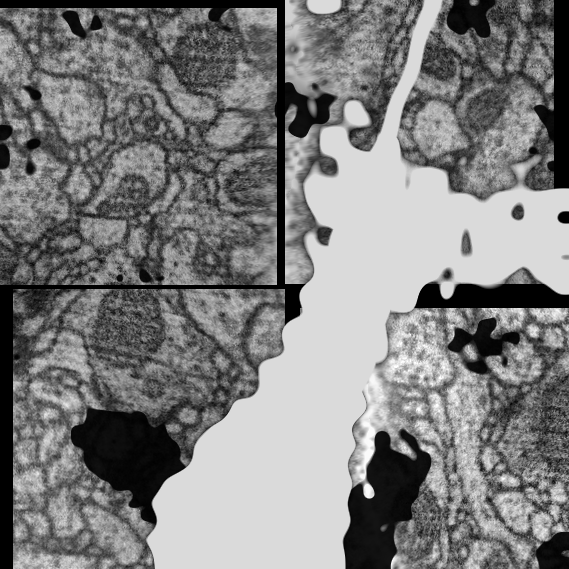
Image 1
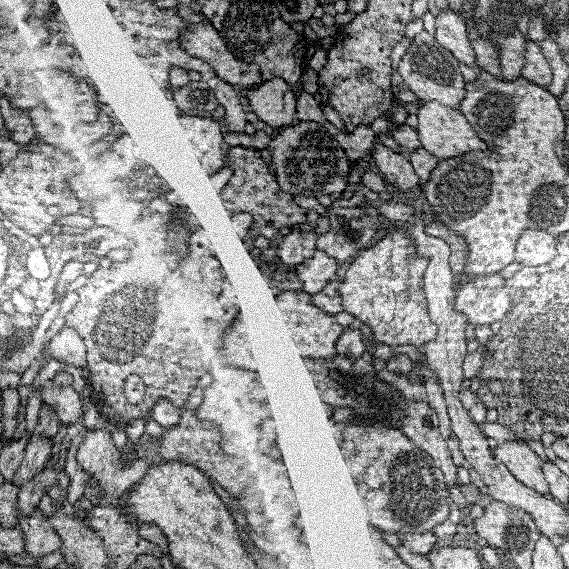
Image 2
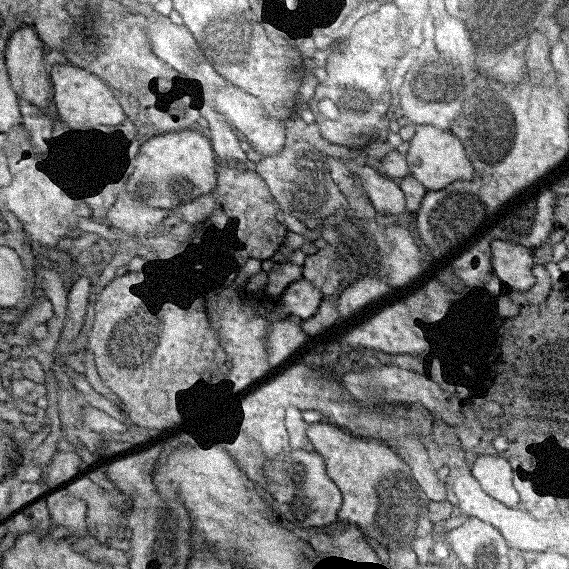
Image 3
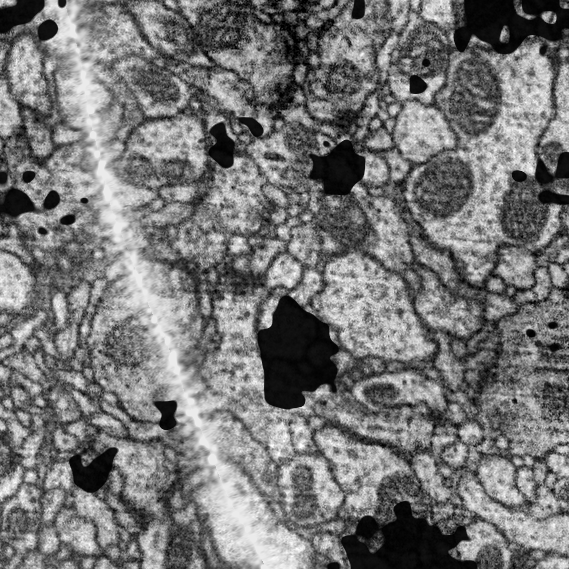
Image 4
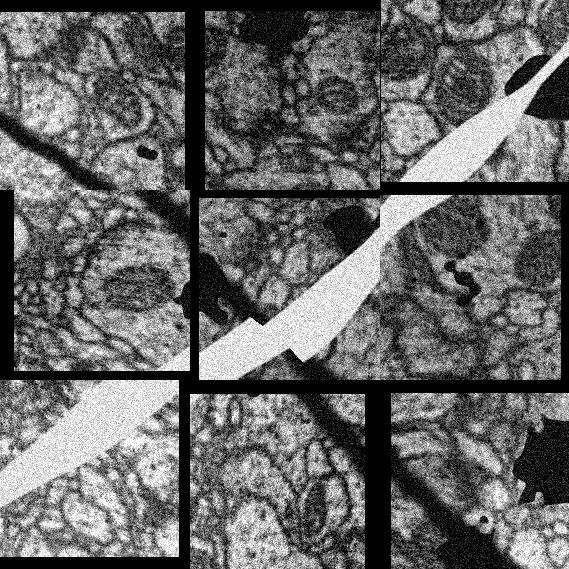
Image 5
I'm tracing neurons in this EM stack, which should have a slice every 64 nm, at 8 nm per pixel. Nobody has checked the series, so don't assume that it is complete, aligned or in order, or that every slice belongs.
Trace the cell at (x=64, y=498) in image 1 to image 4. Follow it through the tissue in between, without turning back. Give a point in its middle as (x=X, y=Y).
(x=82, y=537)

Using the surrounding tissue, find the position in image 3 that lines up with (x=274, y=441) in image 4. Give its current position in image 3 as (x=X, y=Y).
(x=269, y=436)

